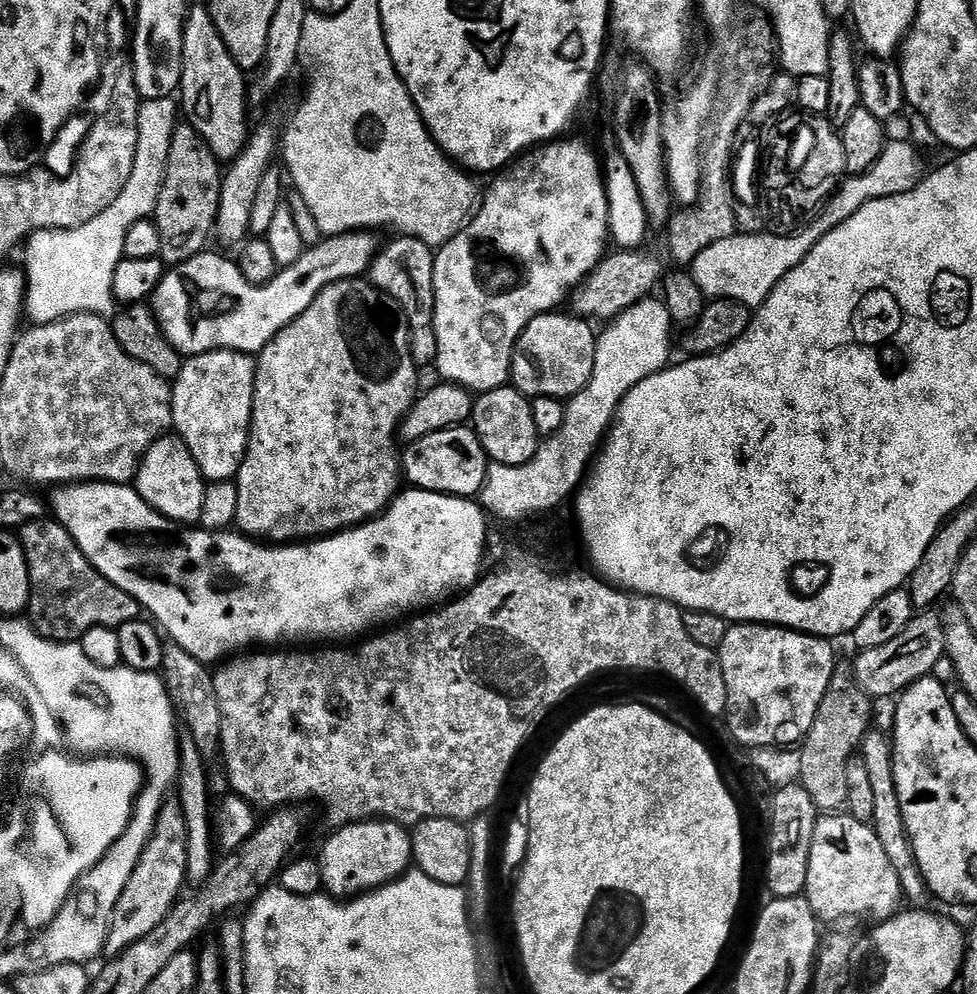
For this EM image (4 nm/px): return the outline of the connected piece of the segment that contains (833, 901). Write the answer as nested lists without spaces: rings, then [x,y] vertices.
[[[847,812],[825,813],[815,824],[814,840],[811,842],[810,865],[807,870],[804,895],[819,921],[836,922],[844,917],[872,916],[874,920],[887,919],[897,911],[900,900],[900,882],[894,869],[886,868],[878,873],[872,869],[883,866],[888,854],[880,837],[869,823],[858,822]]]

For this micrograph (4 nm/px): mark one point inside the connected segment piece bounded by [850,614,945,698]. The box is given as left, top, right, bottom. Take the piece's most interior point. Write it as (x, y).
(885, 670)

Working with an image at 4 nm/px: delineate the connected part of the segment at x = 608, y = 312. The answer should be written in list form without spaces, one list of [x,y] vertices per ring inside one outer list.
[[[644,248],[618,250],[614,255],[611,253],[602,259],[599,266],[591,271],[580,287],[573,291],[570,298],[573,313],[583,319],[598,318],[608,322],[637,301],[645,299],[655,284],[657,287],[666,272],[661,258],[645,250]]]

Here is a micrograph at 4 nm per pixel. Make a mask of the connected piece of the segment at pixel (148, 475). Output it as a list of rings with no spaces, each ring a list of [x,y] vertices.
[[[161,438],[148,445],[136,469],[134,487],[153,510],[161,512],[173,524],[192,526],[200,519],[206,481],[183,443],[176,438],[168,439]]]

